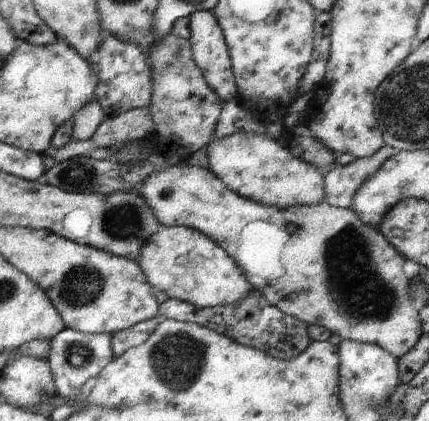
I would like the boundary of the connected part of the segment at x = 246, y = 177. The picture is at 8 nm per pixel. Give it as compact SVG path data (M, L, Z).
M233 131L222 139L214 139L204 148L208 155L208 168L234 193L250 201L288 209L295 205L314 205L323 201L324 174L297 156L277 140L261 131L246 133Z

